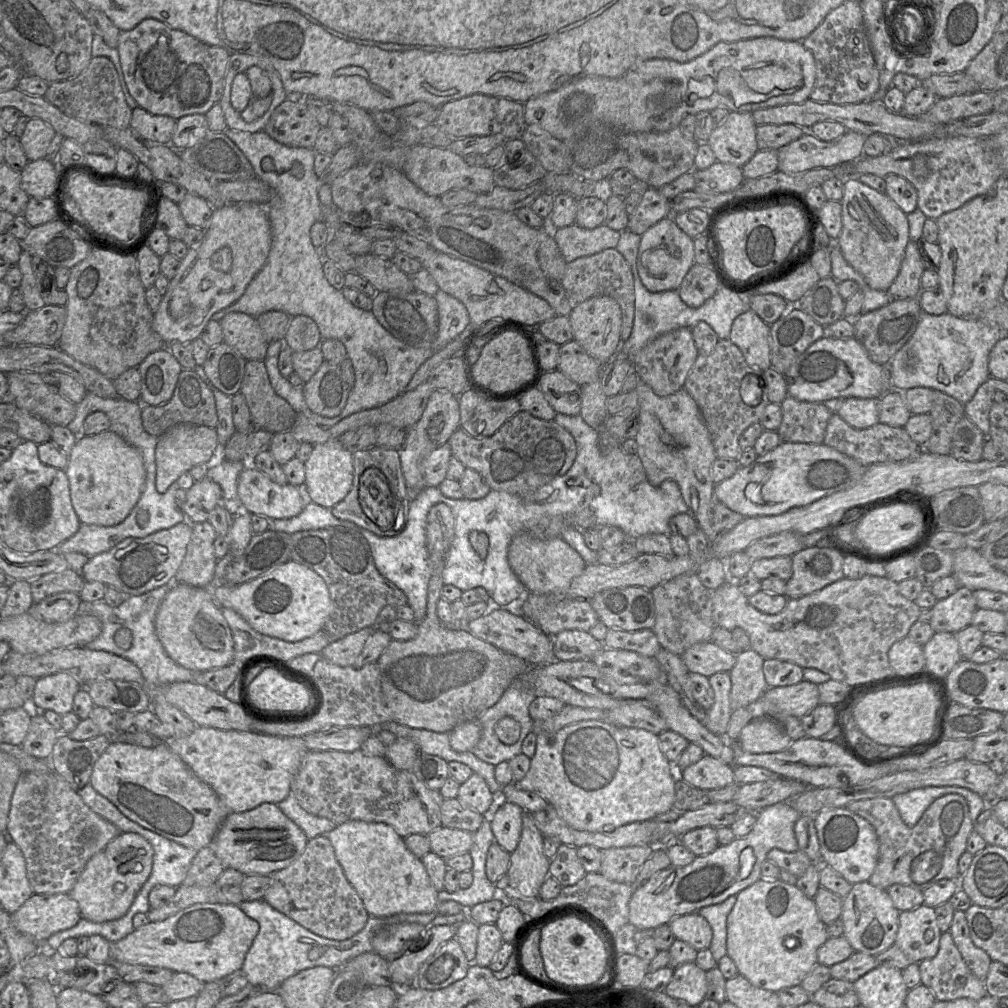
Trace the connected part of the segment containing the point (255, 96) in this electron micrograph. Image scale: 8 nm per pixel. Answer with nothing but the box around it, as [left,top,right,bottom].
[240,66,273,122]

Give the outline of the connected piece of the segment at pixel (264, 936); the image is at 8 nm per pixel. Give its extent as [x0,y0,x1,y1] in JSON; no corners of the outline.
[240,900,438,991]

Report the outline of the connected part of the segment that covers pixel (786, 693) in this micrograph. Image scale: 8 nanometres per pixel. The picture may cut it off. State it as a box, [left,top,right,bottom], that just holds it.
[763,680,820,718]

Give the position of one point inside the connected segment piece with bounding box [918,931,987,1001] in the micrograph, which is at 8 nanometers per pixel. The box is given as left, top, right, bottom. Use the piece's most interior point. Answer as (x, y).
(946, 974)

